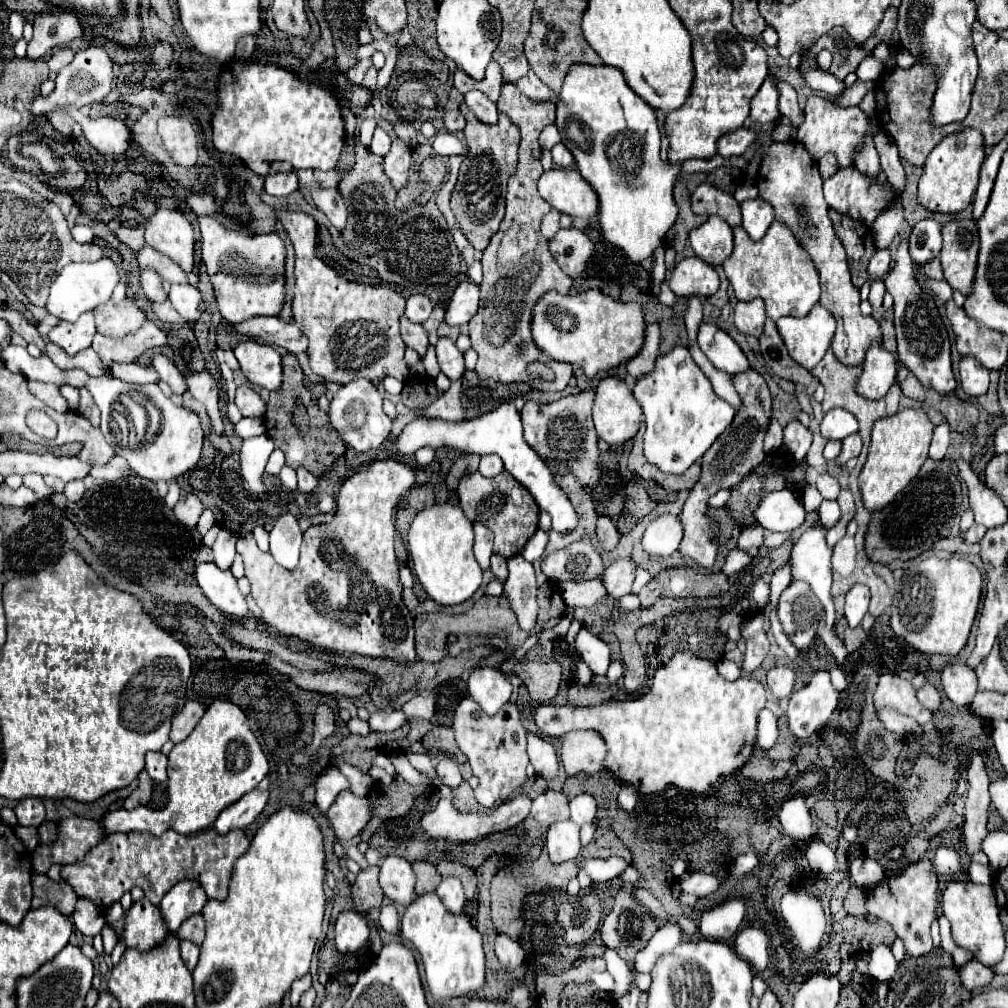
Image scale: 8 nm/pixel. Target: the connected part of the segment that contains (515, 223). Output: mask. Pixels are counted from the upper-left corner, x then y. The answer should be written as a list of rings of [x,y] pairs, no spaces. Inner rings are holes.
[[[503,84],[501,96],[497,100],[497,110],[505,112],[521,130],[521,146],[519,146],[519,164],[515,176],[509,180],[507,188],[507,212],[501,222],[497,234],[489,240],[489,246],[483,250],[483,282],[481,282],[481,302],[477,314],[469,322],[469,336],[473,350],[479,354],[477,360],[477,376],[493,378],[499,384],[509,382],[527,382],[537,392],[557,392],[563,390],[573,374],[571,364],[553,362],[543,352],[537,350],[531,340],[529,322],[533,302],[547,290],[557,290],[567,294],[573,280],[557,266],[549,252],[549,242],[541,234],[541,220],[551,210],[551,206],[541,200],[537,192],[537,180],[543,172],[539,156],[539,134],[547,124],[555,122],[555,102],[533,102],[523,96],[515,84]],[[529,362],[543,362],[555,372],[553,382],[537,382],[527,376]]]

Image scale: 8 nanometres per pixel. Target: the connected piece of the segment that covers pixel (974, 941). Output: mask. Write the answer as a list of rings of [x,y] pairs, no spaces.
[[[951,880],[941,894],[941,912],[951,922],[951,936],[957,946],[969,950],[975,960],[993,968],[1005,952],[1005,930],[999,920],[999,908],[993,886],[981,886],[971,880]]]

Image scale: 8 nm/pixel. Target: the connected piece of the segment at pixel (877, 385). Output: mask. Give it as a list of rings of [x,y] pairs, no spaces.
[[[873,344],[867,352],[863,374],[857,382],[857,392],[865,398],[877,400],[887,394],[895,380],[895,358],[885,350],[883,344]]]

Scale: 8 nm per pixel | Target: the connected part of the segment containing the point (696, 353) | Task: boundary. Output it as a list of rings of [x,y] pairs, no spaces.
[[[699,348],[689,350],[689,352],[691,352],[691,356],[697,360],[697,364],[703,368],[705,376],[711,380],[715,392],[717,392],[721,398],[725,398],[731,406],[739,408],[739,406],[741,406],[741,400],[739,400],[739,396],[737,396],[737,392],[735,392],[735,388],[733,388],[733,378],[727,376],[727,374],[723,374],[723,372],[717,372],[717,370],[713,368],[713,364],[705,358],[705,354],[703,354]]]

